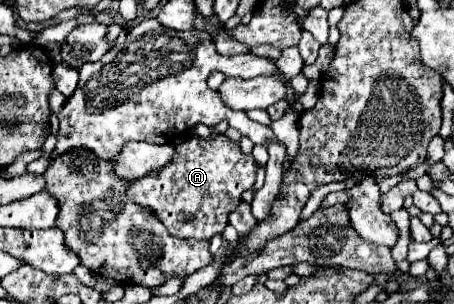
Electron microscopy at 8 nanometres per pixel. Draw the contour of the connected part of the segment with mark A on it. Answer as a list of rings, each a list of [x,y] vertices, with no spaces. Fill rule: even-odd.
[[[219,133],[211,139],[191,137],[177,145],[175,159],[163,171],[137,179],[131,187],[131,197],[135,203],[151,207],[173,235],[209,241],[225,229],[229,211],[241,203],[241,193],[253,187],[255,171],[253,157],[245,157],[239,143],[229,141],[225,135]]]

